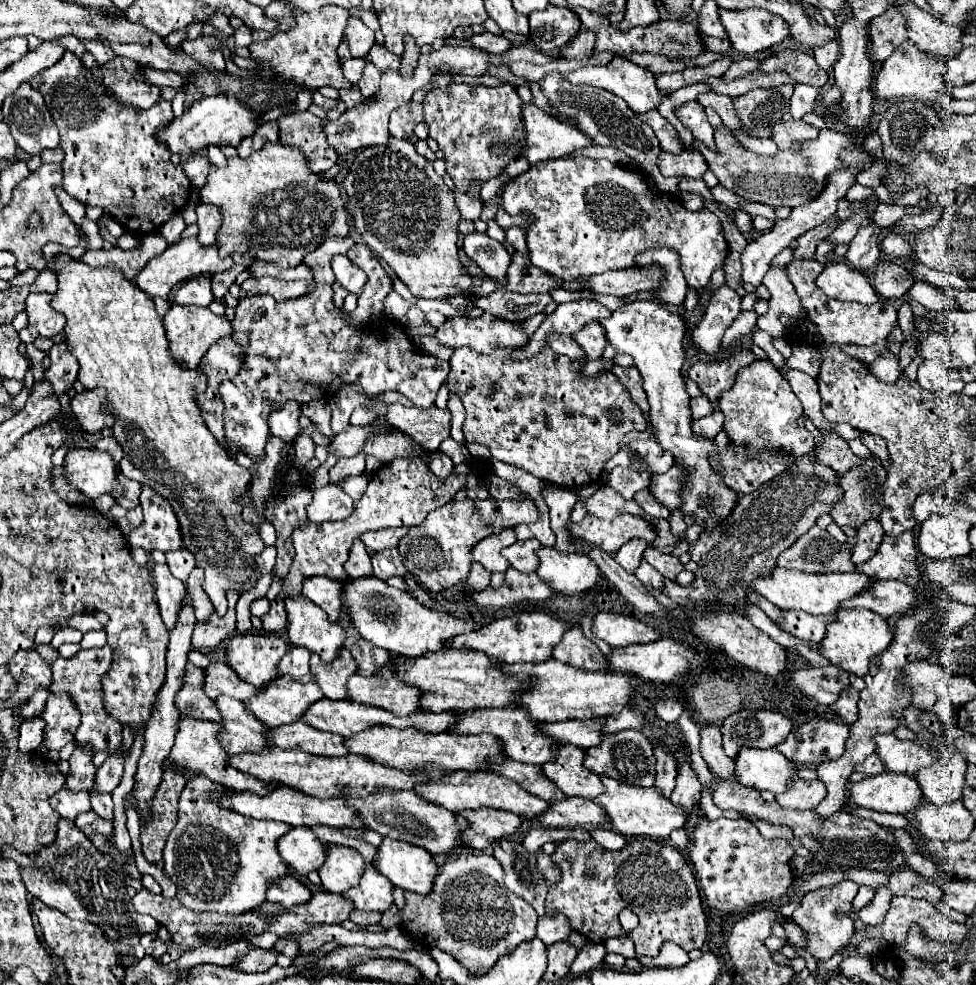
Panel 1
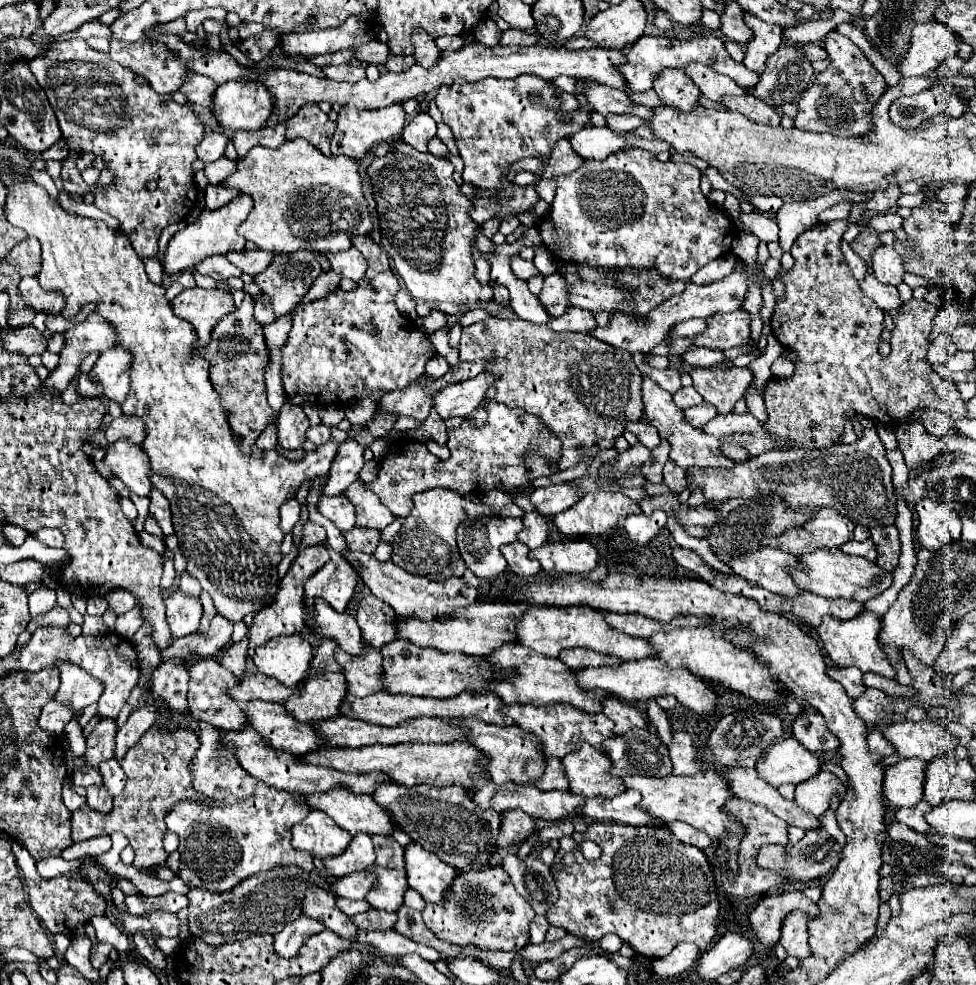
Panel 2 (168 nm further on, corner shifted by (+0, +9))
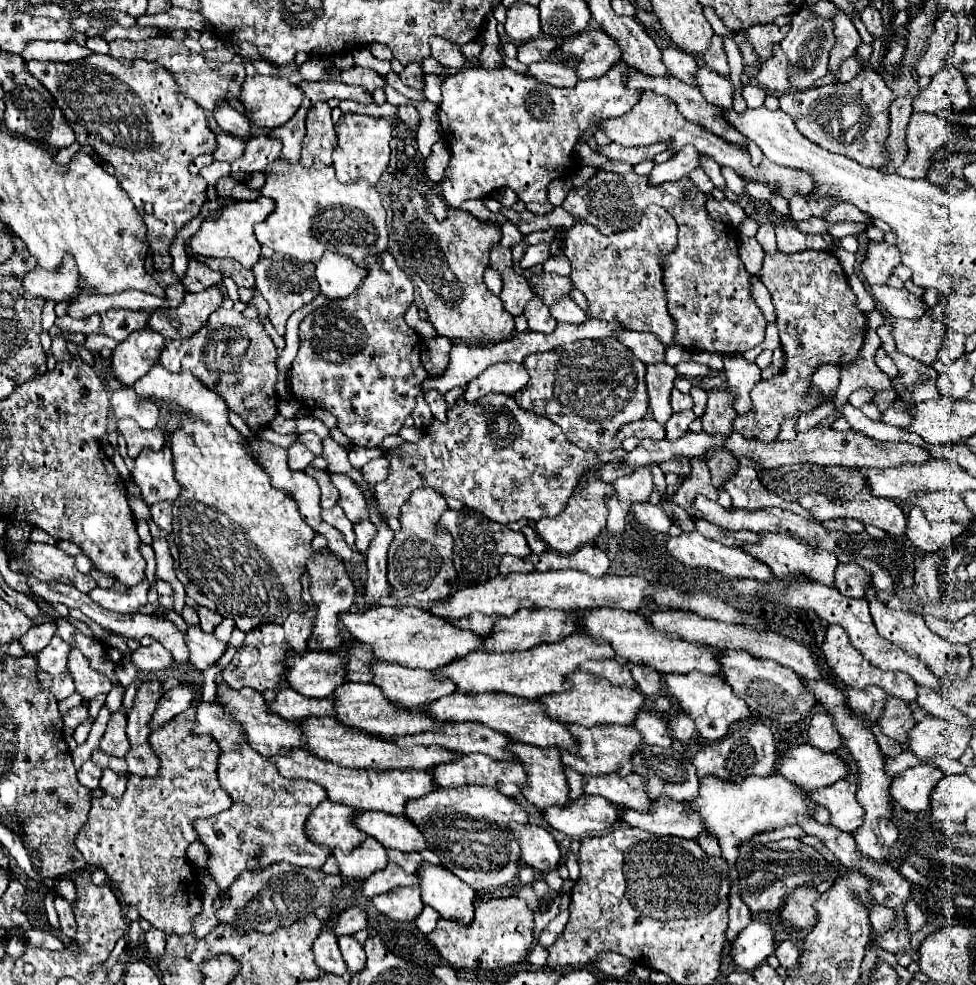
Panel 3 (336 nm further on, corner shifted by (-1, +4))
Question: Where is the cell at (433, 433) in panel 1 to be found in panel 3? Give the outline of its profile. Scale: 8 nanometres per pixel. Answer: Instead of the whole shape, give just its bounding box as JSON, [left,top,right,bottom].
[463,363,529,403]

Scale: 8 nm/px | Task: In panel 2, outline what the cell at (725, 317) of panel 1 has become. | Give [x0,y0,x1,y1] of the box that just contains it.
[668,318,706,356]

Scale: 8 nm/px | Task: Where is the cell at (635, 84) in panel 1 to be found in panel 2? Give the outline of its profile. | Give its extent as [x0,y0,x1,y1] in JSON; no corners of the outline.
[158,34,626,126]

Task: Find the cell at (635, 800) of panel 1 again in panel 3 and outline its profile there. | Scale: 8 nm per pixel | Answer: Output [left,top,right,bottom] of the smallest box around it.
[687,775,809,941]

